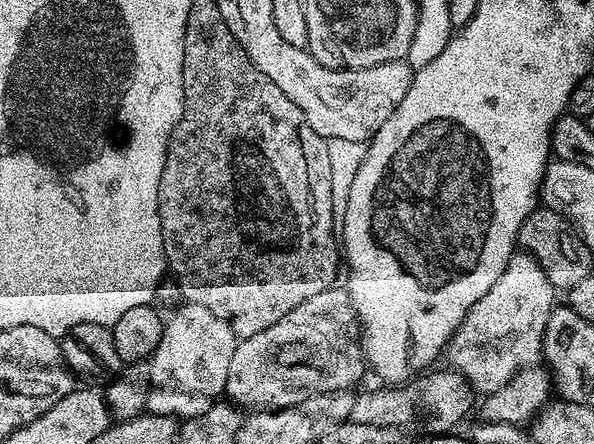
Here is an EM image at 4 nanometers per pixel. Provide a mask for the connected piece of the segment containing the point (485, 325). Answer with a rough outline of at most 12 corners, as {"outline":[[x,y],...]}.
{"outline":[[531,255],[470,307],[447,364],[477,394],[541,360],[557,290]]}

